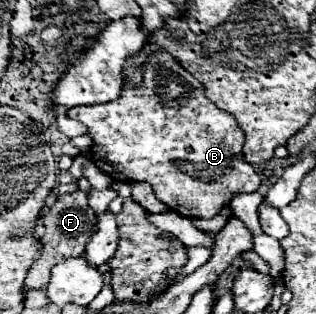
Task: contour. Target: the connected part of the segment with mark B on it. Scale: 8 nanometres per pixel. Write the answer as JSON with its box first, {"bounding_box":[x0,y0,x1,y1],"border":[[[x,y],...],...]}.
{"bounding_box":[68,50,260,218],"border":[[[158,50],[142,66],[144,84],[122,90],[118,100],[94,106],[74,106],[68,116],[80,120],[94,138],[90,156],[94,164],[116,182],[150,182],[154,194],[174,212],[186,218],[214,218],[224,202],[240,192],[256,192],[260,174],[242,158],[244,132],[236,118],[204,96],[202,84],[186,72],[166,50]]]}

